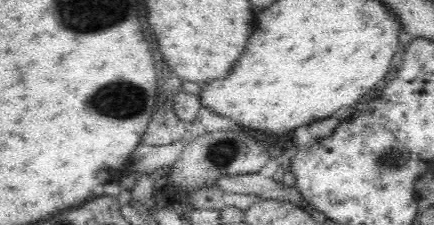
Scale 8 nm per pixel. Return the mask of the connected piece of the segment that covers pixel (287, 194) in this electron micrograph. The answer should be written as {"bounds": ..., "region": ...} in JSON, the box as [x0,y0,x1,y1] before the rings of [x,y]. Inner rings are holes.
{"bounds":[213,172,310,207],"region":[[[259,172],[245,175],[222,175],[216,179],[213,187],[231,193],[252,194],[261,200],[288,201],[299,207],[310,204],[295,186],[285,186],[283,182],[266,178]]]}

